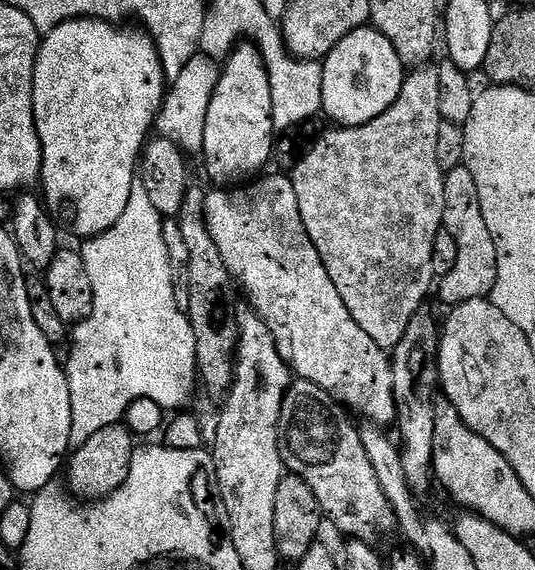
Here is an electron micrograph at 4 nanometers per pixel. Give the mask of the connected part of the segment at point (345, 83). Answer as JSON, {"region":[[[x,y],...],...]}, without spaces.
{"region":[[[375,28],[353,30],[346,38],[339,40],[339,44],[335,44],[333,51],[326,54],[323,59],[321,67],[321,109],[324,117],[329,117],[333,121],[330,123],[341,128],[367,124],[371,120],[383,116],[383,112],[387,112],[387,108],[391,108],[391,104],[395,104],[406,77],[407,67],[404,62],[399,60],[395,48],[391,44],[391,40],[387,40],[387,36],[383,36]]]}

